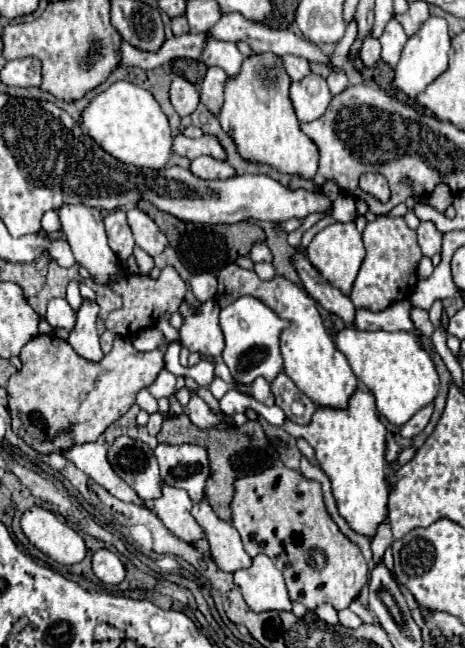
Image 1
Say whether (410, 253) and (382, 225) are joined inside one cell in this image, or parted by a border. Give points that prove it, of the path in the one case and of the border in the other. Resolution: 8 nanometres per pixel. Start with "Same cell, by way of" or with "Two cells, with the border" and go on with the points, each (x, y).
Same cell, by way of (395, 242)

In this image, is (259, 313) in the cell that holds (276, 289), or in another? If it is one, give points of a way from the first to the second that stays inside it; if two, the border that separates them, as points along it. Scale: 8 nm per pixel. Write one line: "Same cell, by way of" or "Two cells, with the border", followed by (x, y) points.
Two cells, with the border (221, 308), (231, 305), (240, 297), (249, 295), (270, 307), (280, 319), (285, 319), (289, 322), (288, 327), (281, 334), (280, 347), (284, 362)

